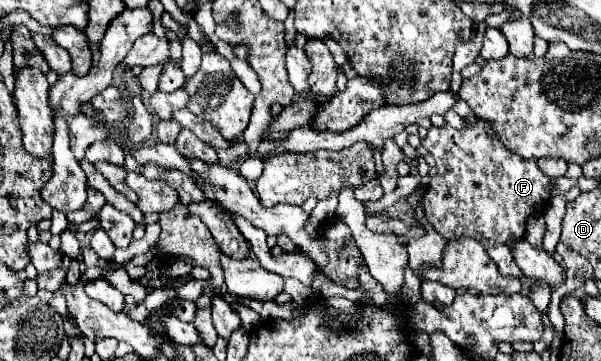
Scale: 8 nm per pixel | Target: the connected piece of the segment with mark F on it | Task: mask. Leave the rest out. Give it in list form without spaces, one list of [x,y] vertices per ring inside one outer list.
[[[467,118],[467,120],[471,122],[471,126],[465,130],[455,130],[449,124],[441,128],[433,126],[429,128],[427,138],[421,140],[423,148],[435,158],[435,164],[437,164],[437,174],[431,178],[429,188],[421,200],[425,218],[443,238],[457,240],[457,238],[467,236],[467,238],[477,240],[479,244],[485,246],[489,258],[497,264],[501,274],[513,274],[522,279],[523,272],[513,262],[511,236],[524,236],[527,216],[537,214],[547,204],[547,200],[551,198],[549,192],[553,188],[551,178],[545,176],[537,168],[535,160],[523,160],[517,154],[505,150],[505,146],[497,142],[497,134],[493,134],[493,126],[489,126],[489,122],[483,122],[481,118]]]

